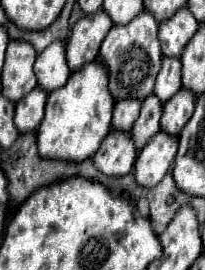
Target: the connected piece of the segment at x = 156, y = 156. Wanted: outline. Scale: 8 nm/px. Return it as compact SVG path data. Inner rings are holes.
M164 131L156 133L148 145L138 153L134 163L136 183L142 187L154 187L168 173L178 151L178 139L166 135Z

